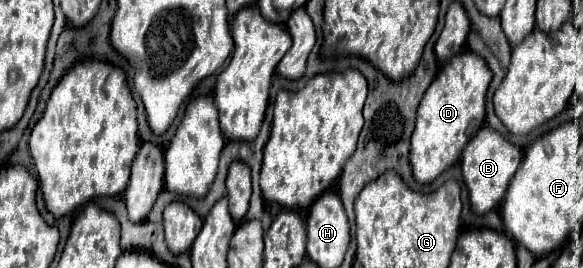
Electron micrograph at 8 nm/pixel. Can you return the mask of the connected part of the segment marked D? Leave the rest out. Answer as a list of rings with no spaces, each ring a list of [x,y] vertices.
[[[471,52],[455,56],[433,84],[427,88],[419,108],[417,108],[417,124],[411,136],[409,162],[413,168],[413,176],[421,184],[433,182],[443,170],[453,166],[465,144],[477,134],[485,120],[485,94],[491,82],[491,72],[485,66],[483,58],[477,58]]]

